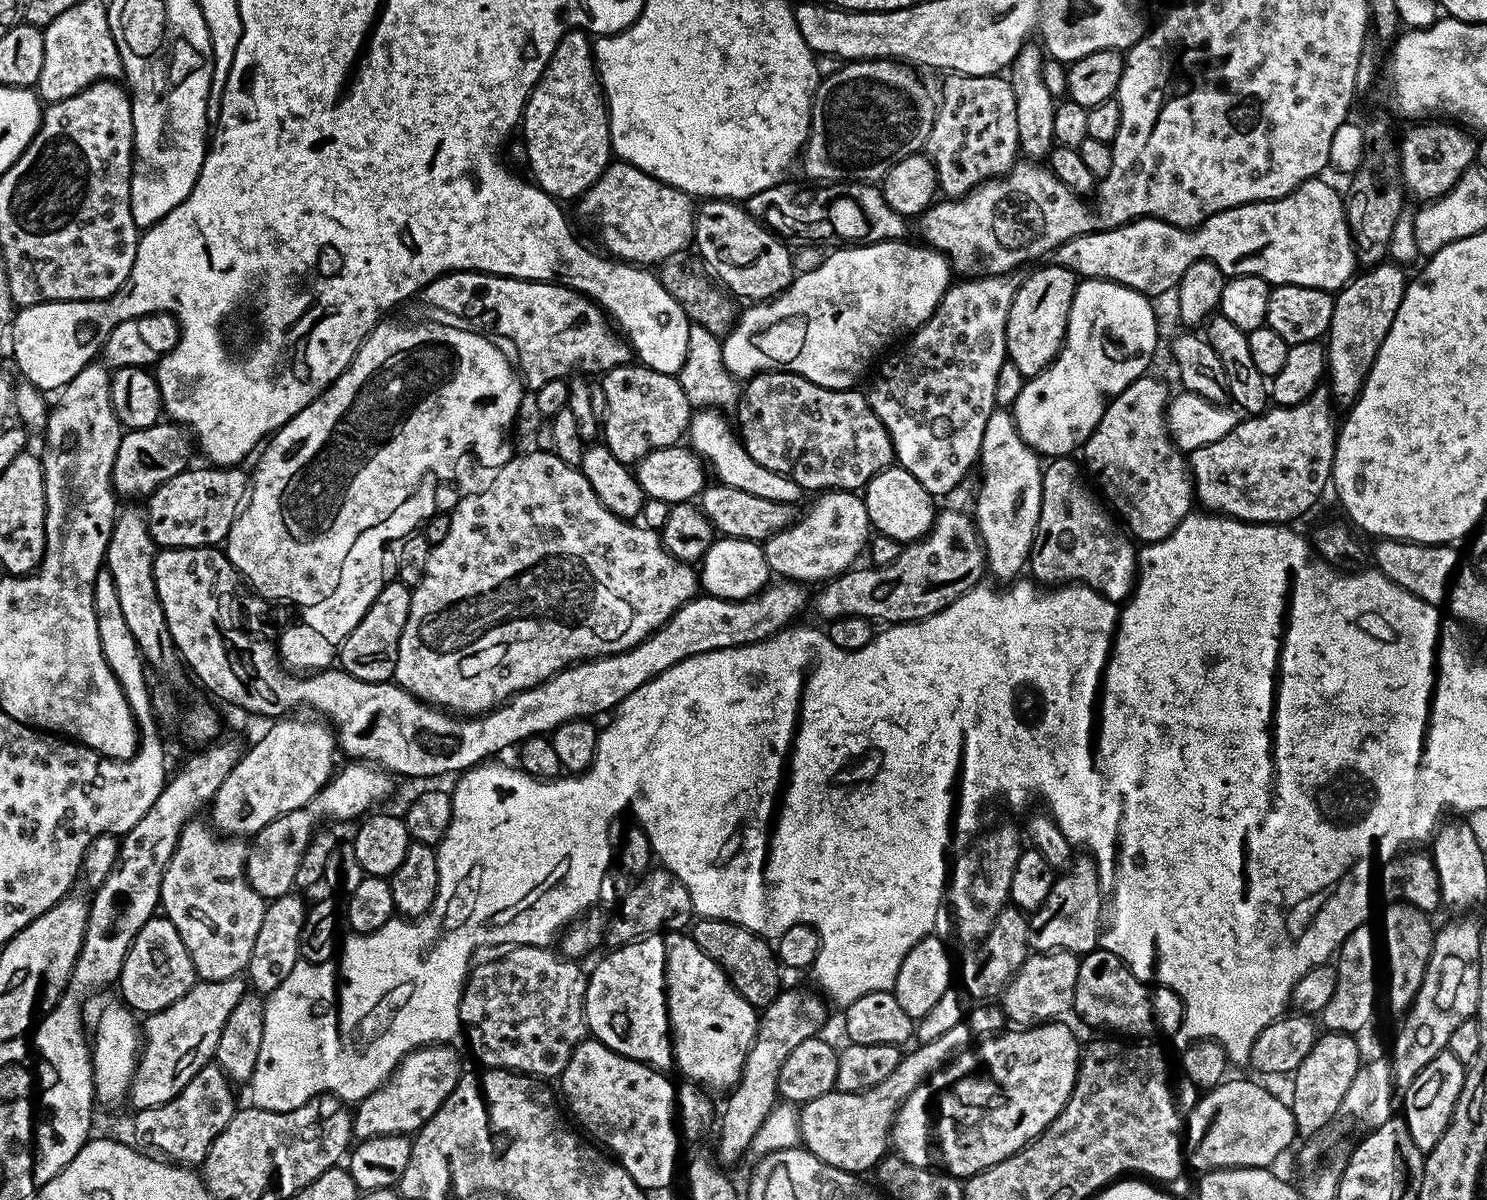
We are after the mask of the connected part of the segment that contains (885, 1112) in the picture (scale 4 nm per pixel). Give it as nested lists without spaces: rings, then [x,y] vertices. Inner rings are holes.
[[[984,1002],[973,1007],[966,1017],[966,1023],[953,1026],[942,1038],[934,1042],[917,1043],[912,1053],[901,1055],[898,1066],[890,1078],[870,1086],[870,1090],[861,1092],[837,1092],[835,1090],[822,1094],[810,1102],[799,1105],[800,1144],[808,1149],[814,1158],[824,1164],[834,1166],[843,1172],[853,1174],[871,1173],[876,1165],[884,1159],[890,1148],[892,1123],[896,1112],[906,1102],[918,1085],[924,1083],[932,1073],[943,1068],[949,1060],[964,1051],[973,1043],[974,1037],[987,1038],[997,1035],[1006,1028],[1006,1017],[1003,1007],[995,1003]],[[968,1027],[972,1027],[972,1032]]]

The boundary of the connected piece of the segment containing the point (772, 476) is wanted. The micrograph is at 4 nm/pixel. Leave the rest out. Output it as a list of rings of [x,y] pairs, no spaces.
[[[714,407],[697,411],[689,422],[686,433],[687,443],[692,451],[703,459],[705,465],[710,469],[711,475],[713,472],[719,483],[737,490],[744,490],[747,494],[754,494],[755,497],[795,505],[799,496],[802,496],[802,489],[798,486],[798,482],[794,482],[789,476],[766,470],[766,466],[758,466],[758,462],[754,462],[754,458],[750,458],[750,454],[746,454],[729,417],[727,420],[723,415],[725,415],[723,411]]]

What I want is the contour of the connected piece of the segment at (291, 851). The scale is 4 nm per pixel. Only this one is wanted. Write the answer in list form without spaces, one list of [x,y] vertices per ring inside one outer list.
[[[348,762],[344,769],[337,771],[305,808],[299,808],[289,816],[279,816],[272,824],[251,837],[248,844],[248,857],[244,867],[250,886],[265,902],[277,900],[293,891],[298,864],[312,835],[323,820],[333,816],[336,820],[352,820],[363,817],[375,800],[384,800],[392,792],[393,777],[383,768],[367,762]]]

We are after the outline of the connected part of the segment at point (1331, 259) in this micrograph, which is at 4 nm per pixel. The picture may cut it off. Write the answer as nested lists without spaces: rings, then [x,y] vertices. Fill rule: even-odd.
[[[1313,178],[1302,182],[1290,194],[1286,194],[1277,200],[1257,200],[1254,204],[1243,204],[1237,208],[1227,208],[1218,214],[1214,214],[1210,219],[1204,221],[1199,228],[1186,229],[1176,228],[1173,224],[1167,224],[1165,220],[1157,220],[1155,216],[1143,216],[1140,220],[1131,220],[1129,224],[1121,224],[1118,228],[1102,228],[1099,232],[1087,232],[1078,238],[1070,238],[1070,242],[1062,242],[1054,253],[1055,263],[1061,264],[1066,270],[1075,272],[1077,277],[1085,280],[1113,280],[1116,284],[1121,284],[1127,288],[1133,288],[1135,292],[1142,292],[1149,298],[1157,298],[1163,292],[1171,293],[1176,285],[1180,283],[1180,275],[1190,266],[1190,262],[1199,260],[1209,260],[1218,266],[1218,270],[1224,272],[1225,277],[1233,276],[1257,276],[1268,281],[1269,285],[1293,284],[1294,286],[1310,286],[1311,288],[1321,288],[1323,292],[1337,293],[1353,276],[1358,272],[1358,261],[1356,259],[1356,248],[1352,244],[1352,235],[1348,229],[1348,219],[1344,213],[1344,202],[1341,193],[1336,193],[1324,178]]]

